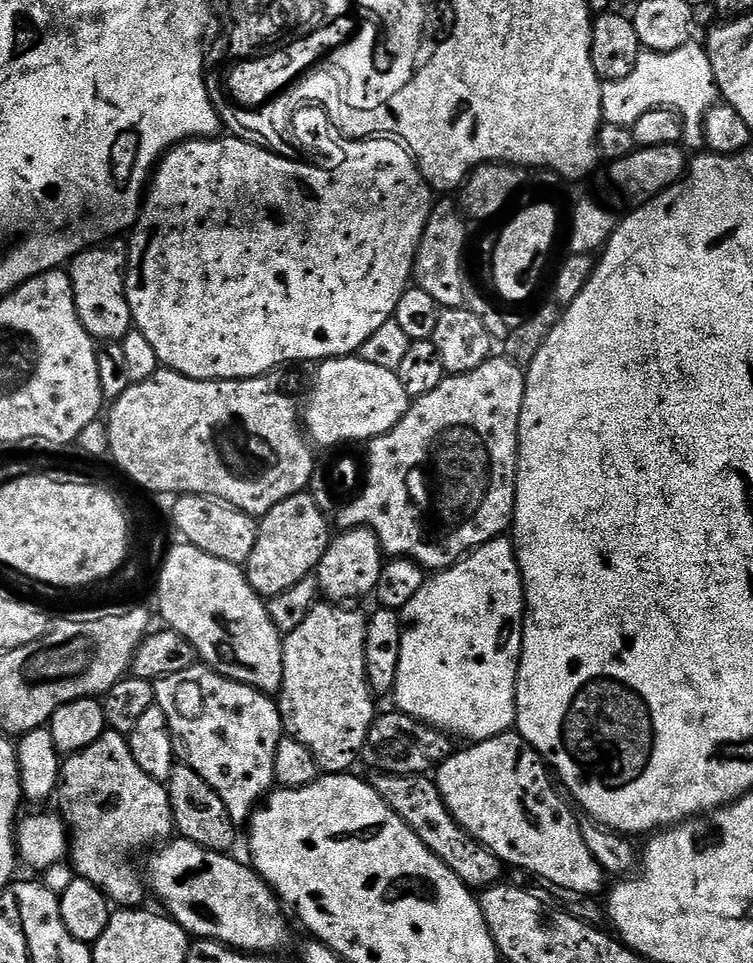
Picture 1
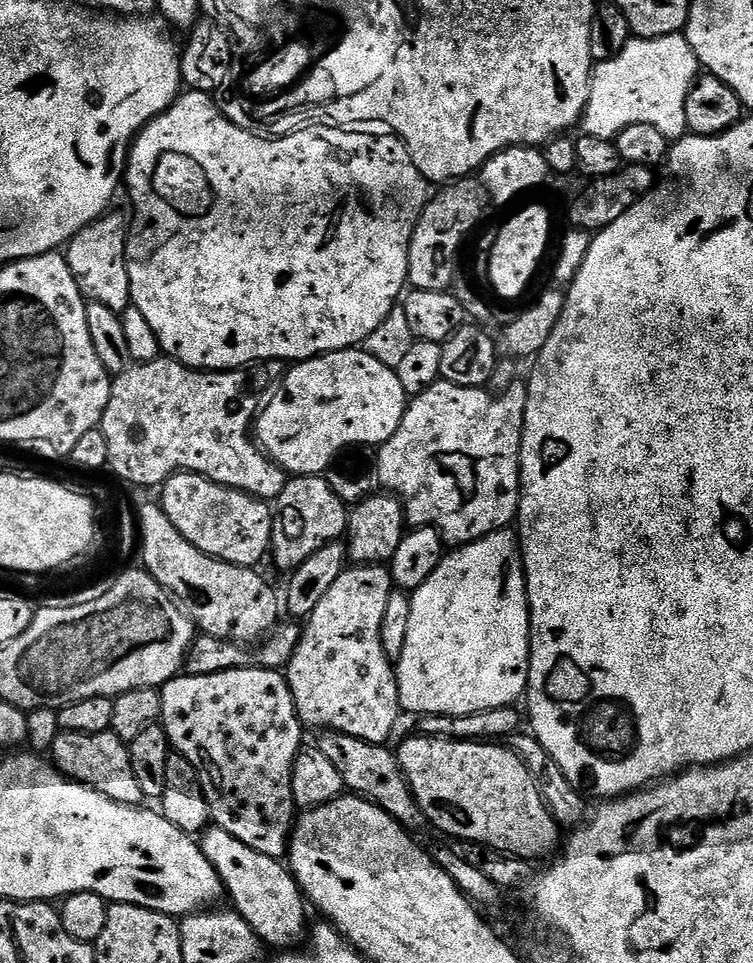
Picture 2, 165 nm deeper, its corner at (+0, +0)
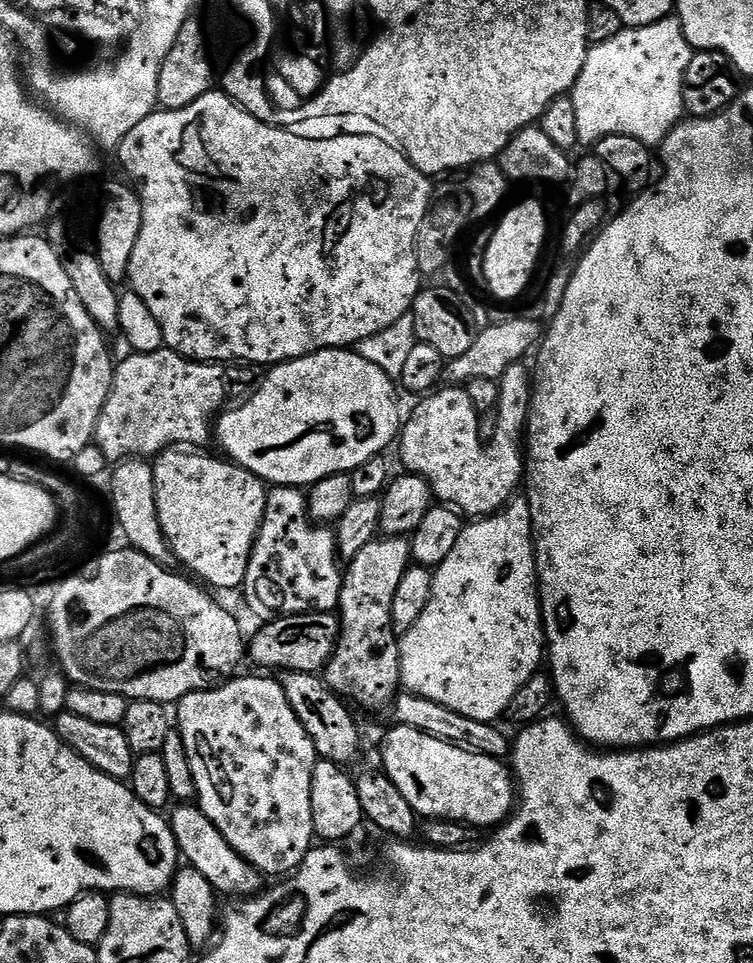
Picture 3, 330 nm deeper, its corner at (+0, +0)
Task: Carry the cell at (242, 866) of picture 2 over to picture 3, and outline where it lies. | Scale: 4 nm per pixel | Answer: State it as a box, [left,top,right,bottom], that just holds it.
[170,802,262,898]

